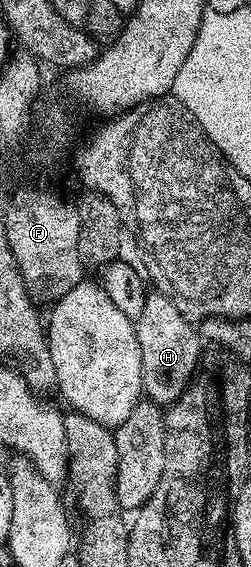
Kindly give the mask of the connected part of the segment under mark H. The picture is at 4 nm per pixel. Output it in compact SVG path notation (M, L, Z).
M148 293L145 308L135 322L137 344L141 348L141 368L143 369L143 388L150 401L170 404L178 398L184 386L191 381L201 365L205 353L204 343L199 331L164 294Z

